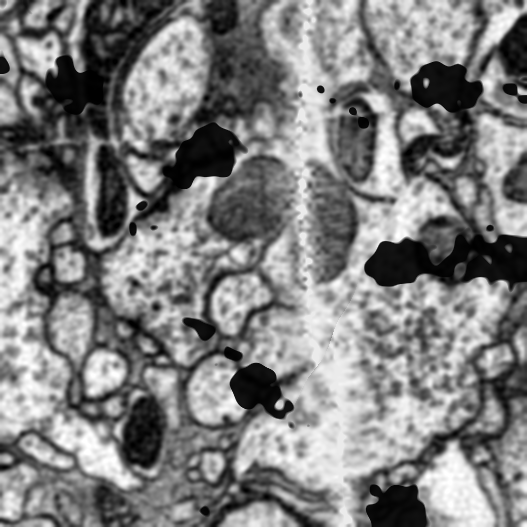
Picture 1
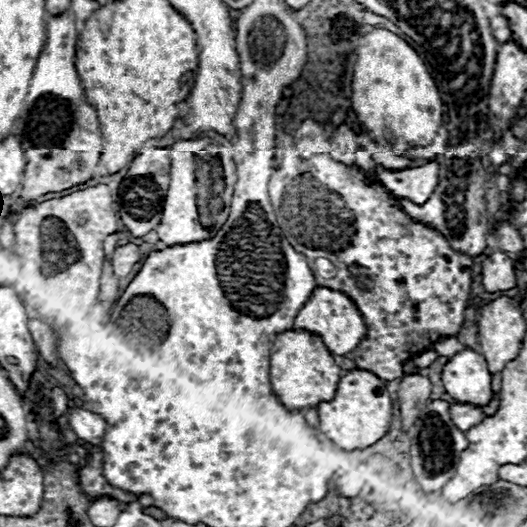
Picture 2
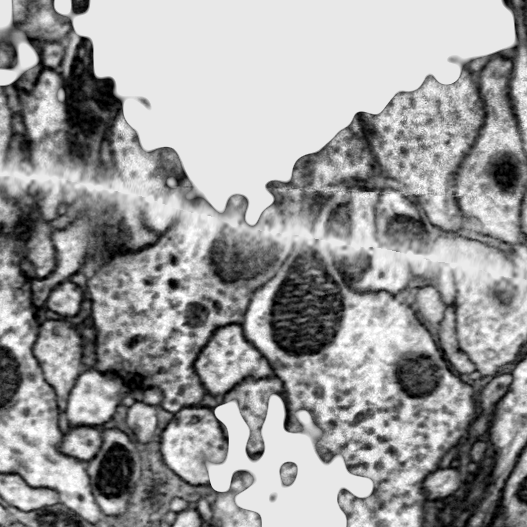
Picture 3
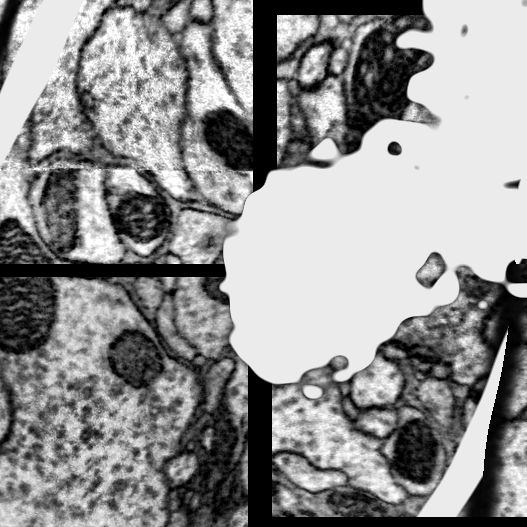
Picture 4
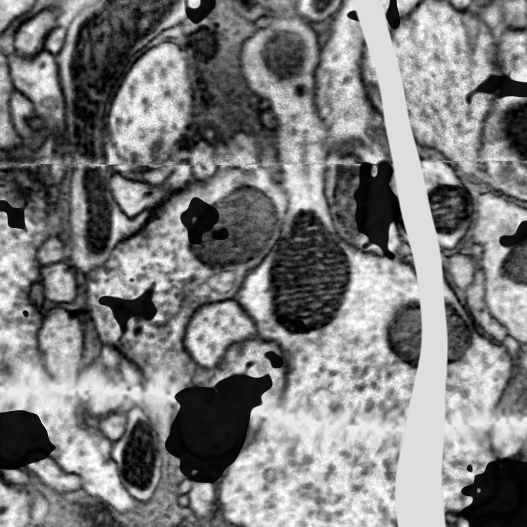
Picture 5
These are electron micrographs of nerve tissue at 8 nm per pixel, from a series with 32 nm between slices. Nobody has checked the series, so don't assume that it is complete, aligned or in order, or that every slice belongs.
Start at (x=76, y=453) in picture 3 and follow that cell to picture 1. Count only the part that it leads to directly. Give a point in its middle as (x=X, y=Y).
(x=114, y=408)

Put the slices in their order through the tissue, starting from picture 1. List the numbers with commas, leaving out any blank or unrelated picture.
1, 5, 2, 4, 3

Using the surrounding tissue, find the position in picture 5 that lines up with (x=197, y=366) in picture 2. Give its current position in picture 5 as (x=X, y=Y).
(x=360, y=376)

